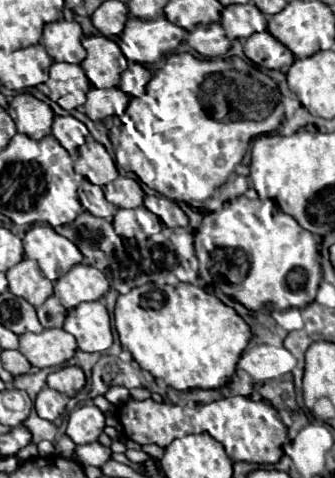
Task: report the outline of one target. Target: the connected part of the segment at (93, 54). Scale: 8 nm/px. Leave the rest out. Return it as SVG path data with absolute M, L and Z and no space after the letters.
M97 35L97 37L83 37L83 47L87 51L85 61L81 63L87 79L99 87L99 89L109 89L119 85L119 75L121 75L121 49L115 41Z

